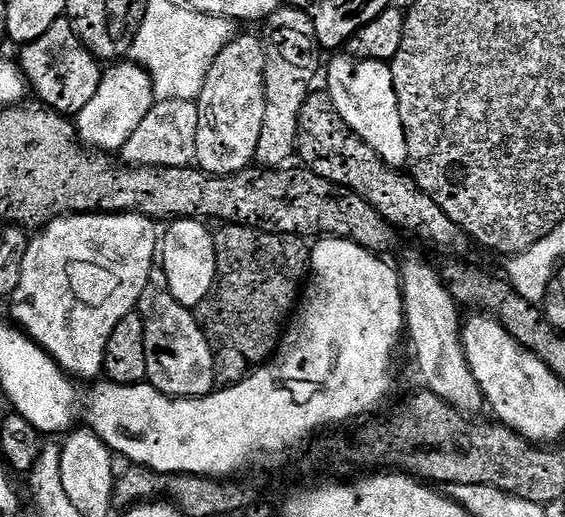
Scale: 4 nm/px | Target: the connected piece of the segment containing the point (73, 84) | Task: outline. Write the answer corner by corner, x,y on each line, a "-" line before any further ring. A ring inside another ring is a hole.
64,18
53,22
41,38
31,44
22,45
17,63
26,76
28,85
39,94
38,99
54,112
78,114
97,94
97,86
103,80
104,69
95,55
83,45
71,21

